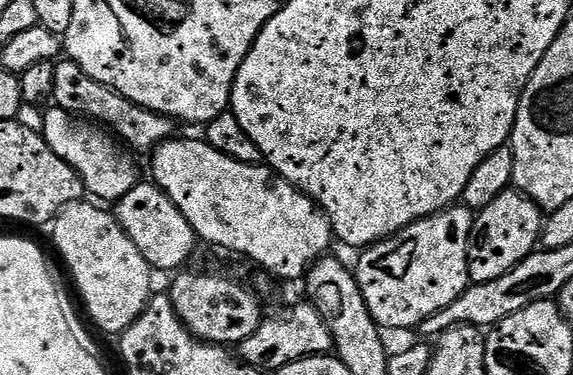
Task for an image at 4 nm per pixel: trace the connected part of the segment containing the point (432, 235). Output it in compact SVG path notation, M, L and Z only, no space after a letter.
M463 205L445 207L444 210L438 213L428 215L424 219L419 219L410 225L406 225L401 231L389 237L389 239L384 239L381 243L374 243L371 247L359 252L360 260L357 261L356 267L354 263L354 274L358 281L358 289L362 289L362 301L366 301L366 309L370 309L370 317L376 322L377 327L381 329L393 327L396 331L404 331L407 327L416 329L419 328L422 321L426 321L426 317L430 317L434 313L446 309L446 305L450 305L450 301L458 301L460 294L470 285L468 278L468 242L470 241L470 233L472 232L473 218L474 213L469 207Z

